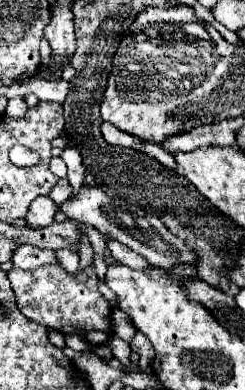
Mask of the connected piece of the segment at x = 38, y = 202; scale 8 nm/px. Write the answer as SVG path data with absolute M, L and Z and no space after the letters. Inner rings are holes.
M41 196L41 198L35 198L35 202L31 202L29 214L25 220L29 226L49 226L55 212L57 212L57 204L49 196Z

